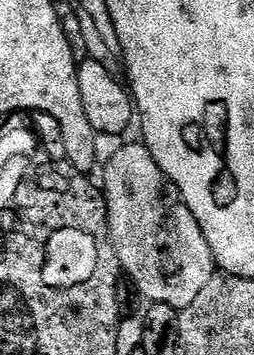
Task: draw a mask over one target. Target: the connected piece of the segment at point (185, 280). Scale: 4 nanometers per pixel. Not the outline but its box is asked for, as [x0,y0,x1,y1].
[104,141,215,312]

